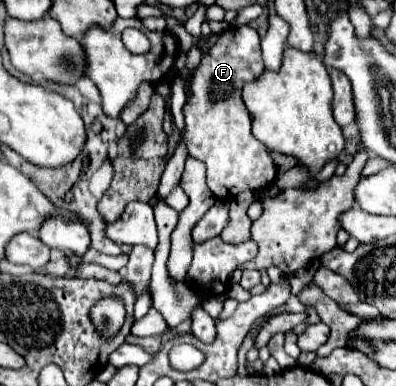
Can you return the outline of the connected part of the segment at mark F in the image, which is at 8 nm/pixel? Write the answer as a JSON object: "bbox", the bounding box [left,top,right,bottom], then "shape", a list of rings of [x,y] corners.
{"bbox":[184,25,276,199],"shape":[[[250,25],[230,27],[218,39],[216,47],[210,47],[208,55],[200,63],[192,79],[192,99],[184,105],[186,117],[186,145],[188,153],[206,163],[208,189],[218,199],[230,199],[242,191],[260,191],[274,185],[276,165],[268,155],[268,149],[254,139],[252,119],[240,97],[242,87],[254,81],[264,71],[260,37]]]}

